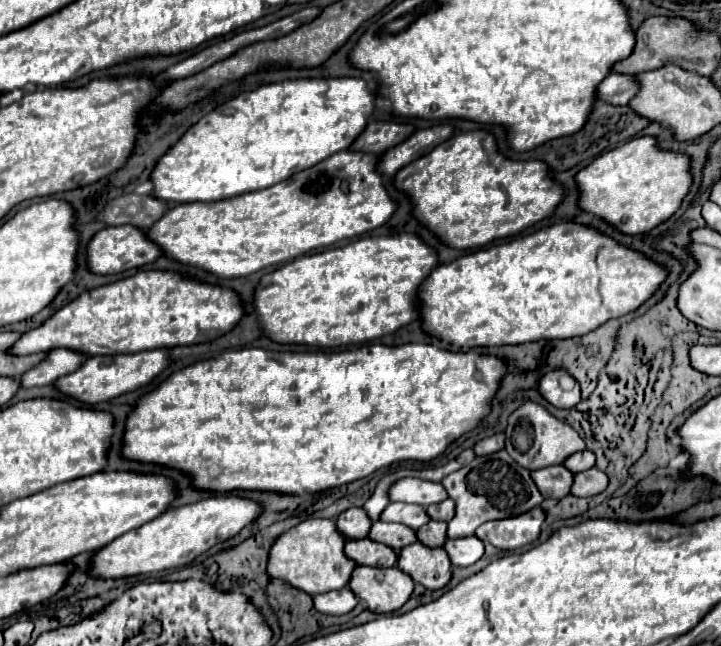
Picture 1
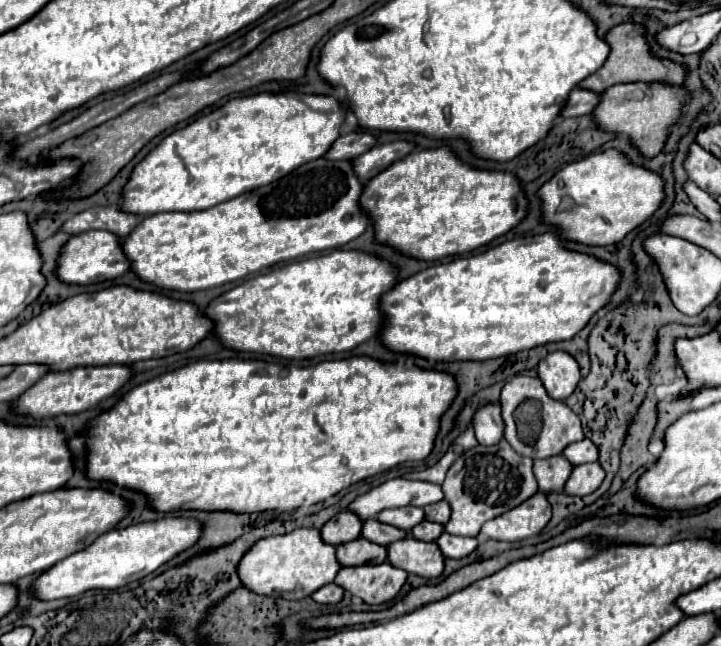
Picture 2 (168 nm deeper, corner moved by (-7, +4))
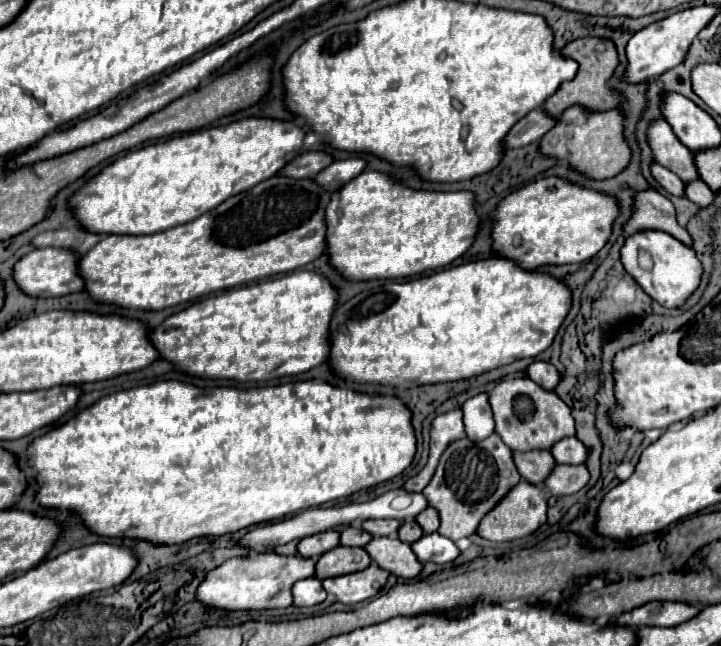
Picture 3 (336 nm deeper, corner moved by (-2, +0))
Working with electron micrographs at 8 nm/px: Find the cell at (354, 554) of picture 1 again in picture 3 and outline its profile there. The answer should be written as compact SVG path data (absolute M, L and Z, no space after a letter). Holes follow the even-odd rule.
M339 545L327 553L323 553L315 563L315 577L327 579L327 577L339 577L347 573L361 571L363 567L369 567L371 559L365 549L361 547L345 547Z

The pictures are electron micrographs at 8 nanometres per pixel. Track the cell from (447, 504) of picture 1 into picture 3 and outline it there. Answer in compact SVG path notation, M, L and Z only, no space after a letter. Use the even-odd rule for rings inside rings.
M427 507L425 511L421 511L417 515L417 523L421 525L421 529L425 533L433 533L433 531L439 529L439 515L437 515L437 511L433 507Z

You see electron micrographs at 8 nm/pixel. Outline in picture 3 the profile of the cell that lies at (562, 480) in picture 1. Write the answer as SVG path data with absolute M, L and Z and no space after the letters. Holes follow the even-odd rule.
M513 451L513 459L519 475L533 485L541 485L555 467L555 459L549 451Z

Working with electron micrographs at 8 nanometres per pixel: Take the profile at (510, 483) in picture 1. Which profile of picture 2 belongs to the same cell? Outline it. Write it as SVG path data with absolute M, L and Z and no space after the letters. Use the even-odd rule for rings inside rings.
M500 441L492 447L478 445L466 451L462 459L458 459L446 473L442 491L444 499L452 507L452 517L446 523L446 531L450 535L476 537L486 521L518 507L526 499L536 495L538 483L532 473L532 459L518 455L508 441Z

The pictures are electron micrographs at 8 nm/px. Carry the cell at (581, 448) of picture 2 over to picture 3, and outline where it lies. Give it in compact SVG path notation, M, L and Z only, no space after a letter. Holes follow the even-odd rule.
M569 437L569 439L559 439L559 443L551 447L551 455L555 457L557 463L579 465L579 463L585 463L587 449L583 447L583 443L579 443L577 437Z

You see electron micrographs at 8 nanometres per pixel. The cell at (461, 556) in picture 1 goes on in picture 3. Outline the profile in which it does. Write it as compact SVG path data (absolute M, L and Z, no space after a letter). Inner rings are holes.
M439 533L423 535L423 539L415 541L415 545L411 545L411 549L421 563L443 565L443 563L451 563L459 555L459 547L451 539L447 539Z

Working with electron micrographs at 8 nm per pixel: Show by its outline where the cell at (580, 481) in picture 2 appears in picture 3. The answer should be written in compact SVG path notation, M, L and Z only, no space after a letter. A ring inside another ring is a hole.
M555 465L555 471L551 471L551 475L543 483L551 495L571 495L583 489L587 481L589 471L585 465Z

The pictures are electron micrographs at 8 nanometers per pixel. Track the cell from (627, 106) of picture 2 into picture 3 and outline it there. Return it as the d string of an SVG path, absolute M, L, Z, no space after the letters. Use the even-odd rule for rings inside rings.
M569 107L567 111L563 111L563 115L557 117L555 125L541 137L539 151L551 159L567 161L573 171L583 173L587 179L615 177L627 167L631 159L631 149L623 139L623 117L619 109L587 113L581 107Z

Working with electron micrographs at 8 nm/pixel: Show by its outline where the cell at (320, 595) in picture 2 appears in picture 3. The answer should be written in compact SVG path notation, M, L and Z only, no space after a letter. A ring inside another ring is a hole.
M315 577L295 583L291 593L293 593L293 605L297 607L311 607L311 605L321 603L327 597L327 593L321 587L321 581Z

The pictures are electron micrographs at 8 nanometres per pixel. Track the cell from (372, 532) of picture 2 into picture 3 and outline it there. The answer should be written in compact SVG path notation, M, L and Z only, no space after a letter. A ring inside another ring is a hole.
M351 525L351 527L345 527L341 533L339 533L339 543L341 545L347 545L347 547L365 547L373 537L363 531L359 525Z

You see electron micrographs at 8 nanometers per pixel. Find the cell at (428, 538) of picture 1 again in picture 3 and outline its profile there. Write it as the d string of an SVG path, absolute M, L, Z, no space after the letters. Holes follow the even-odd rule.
M415 519L411 521L403 521L399 531L397 531L397 537L403 541L403 543L415 543L417 539L423 537L423 529L419 527L419 523Z

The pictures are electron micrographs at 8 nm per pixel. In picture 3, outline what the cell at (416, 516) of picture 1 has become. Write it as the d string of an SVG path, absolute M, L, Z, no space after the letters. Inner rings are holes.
M367 519L367 523L363 523L361 527L365 529L365 531L369 531L369 529L385 529L385 531L371 531L371 535L375 537L375 535L385 535L385 537L389 537L389 535L395 535L397 533L397 529L399 529L399 521L397 519Z

